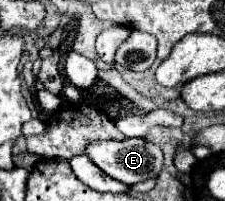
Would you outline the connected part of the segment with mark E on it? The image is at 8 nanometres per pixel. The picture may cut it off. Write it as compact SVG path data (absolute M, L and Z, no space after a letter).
M123 139L123 141L95 141L95 143L87 143L85 147L85 155L109 177L121 181L121 183L129 183L135 185L139 181L145 181L149 177L157 177L163 165L163 155L161 149L153 143L149 143L147 139Z

